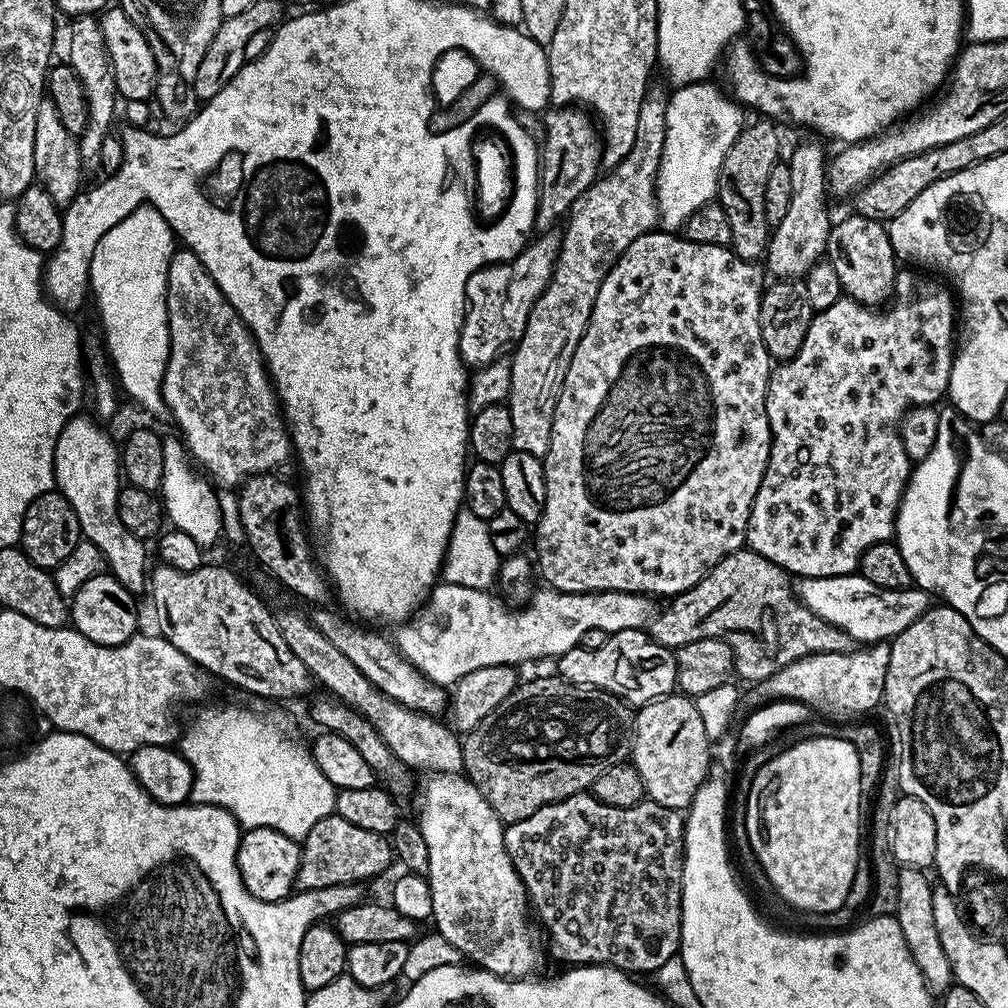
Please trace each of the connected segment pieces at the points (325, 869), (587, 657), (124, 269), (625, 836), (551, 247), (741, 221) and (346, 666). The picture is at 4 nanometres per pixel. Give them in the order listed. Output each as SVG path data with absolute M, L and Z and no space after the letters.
M335 814L322 818L306 834L300 850L300 865L295 887L301 892L339 884L360 884L382 873L394 860L394 851L387 835L364 830Z
M644 628L611 633L598 650L586 650L579 646L566 650L566 654L562 654L555 664L560 679L613 692L632 706L641 706L677 691L675 651L653 640Z
M140 205L122 222L102 236L92 251L89 287L96 300L104 328L104 344L121 389L136 400L148 413L160 418L167 415L163 397L165 368L169 360L169 322L166 310L166 276L170 258L176 251L176 236L152 205Z
M581 794L553 804L543 804L540 811L530 814L530 818L522 818L505 827L504 845L510 854L510 862L522 878L524 888L528 892L531 911L535 919L537 916L544 923L544 928L548 931L548 940L552 943L552 952L558 959L565 960L565 965L568 966L603 964L629 974L640 974L636 972L658 971L671 956L673 959L679 953L680 891L684 873L684 821L685 817L679 811L655 803L641 802L629 808L615 808L598 802L591 794Z
M556 230L539 233L524 245L524 249L513 260L489 264L470 274L464 287L466 311L464 324L460 328L460 358L465 365L473 369L483 368L491 360L497 359L507 344L508 347L515 345L522 338L530 310L554 274L560 253L560 238L561 233Z
M756 118L751 124L752 121L740 129L734 146L726 150L726 158L722 158L722 170L718 174L716 191L718 202L722 210L726 210L726 219L730 222L732 251L738 258L756 262L768 250L770 226L766 222L766 182L770 179L770 170L781 156L777 125L768 118Z
M288 608L285 612L275 613L277 626L282 632L283 640L290 646L291 653L306 666L317 685L324 687L325 693L331 694L342 704L349 704L356 712L370 721L379 732L386 746L409 769L419 772L426 770L428 774L451 775L463 769L464 750L461 739L449 726L440 723L437 717L427 716L411 708L403 707L389 696L382 694L369 679L326 639L312 624L307 615Z

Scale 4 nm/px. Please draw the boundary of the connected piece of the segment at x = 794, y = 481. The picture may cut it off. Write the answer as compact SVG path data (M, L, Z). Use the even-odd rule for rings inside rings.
M904 270L897 271L896 285L892 288L892 294L887 301L886 307L883 310L877 310L875 307L860 304L859 301L851 298L841 298L838 302L834 302L834 306L826 306L826 310L815 313L813 315L810 326L806 330L806 338L802 338L802 346L798 350L798 354L794 354L783 362L777 363L775 367L768 373L768 393L766 394L766 414L770 422L770 430L772 431L772 449L768 455L768 465L764 471L762 482L758 486L758 494L752 503L750 510L750 518L748 519L748 534L746 537L746 544L751 551L757 552L762 558L766 558L770 562L774 562L785 572L791 574L796 578L807 578L813 580L814 578L830 578L831 576L850 576L853 575L860 567L860 559L862 554L870 546L874 546L883 540L891 541L896 530L896 511L900 508L900 499L904 497L904 487L908 485L908 478L912 474L914 462L906 454L906 446L904 439L900 436L900 424L904 420L904 415L907 414L909 408L918 408L921 406L932 406L937 402L935 400L944 400L948 391L948 383L950 382L950 370L952 369L952 358L954 355L954 340L952 344L952 308L954 312L954 296L951 291L948 292L936 280L931 280L928 276L923 276L922 273L916 272L920 270L908 270L912 272L904 272Z

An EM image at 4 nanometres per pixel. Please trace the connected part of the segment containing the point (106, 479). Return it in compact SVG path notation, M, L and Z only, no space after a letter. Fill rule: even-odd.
M77 414L66 422L54 450L56 467L54 469L55 487L68 499L74 514L78 514L80 535L89 540L100 555L104 557L111 575L121 584L133 586L145 579L144 546L145 541L135 536L119 517L119 494L122 489L122 469L120 467L120 448L99 428L91 415Z

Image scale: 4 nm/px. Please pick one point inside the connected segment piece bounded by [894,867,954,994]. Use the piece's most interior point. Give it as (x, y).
(914, 911)

